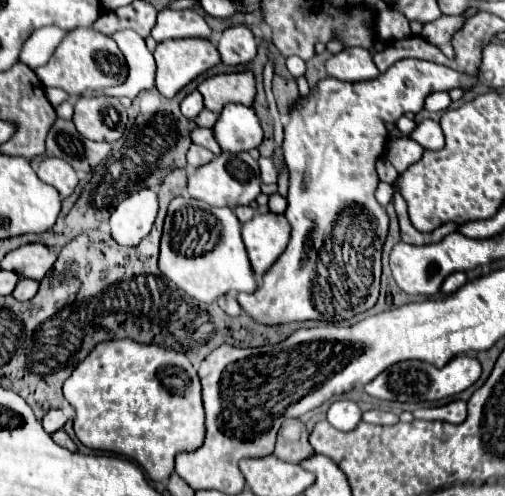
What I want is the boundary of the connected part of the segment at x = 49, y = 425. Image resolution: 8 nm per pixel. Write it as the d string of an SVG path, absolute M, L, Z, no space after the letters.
M52 409L52 411L42 419L44 431L50 433L50 435L56 433L56 431L60 431L60 429L64 427L64 423L66 423L66 417L64 417L64 413L58 411L58 409Z

